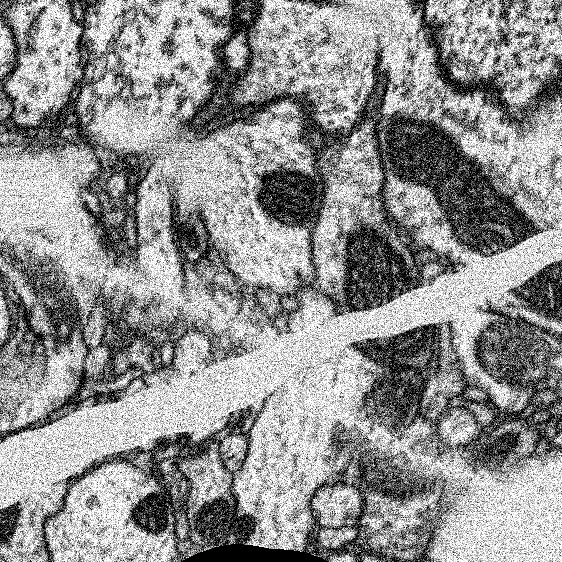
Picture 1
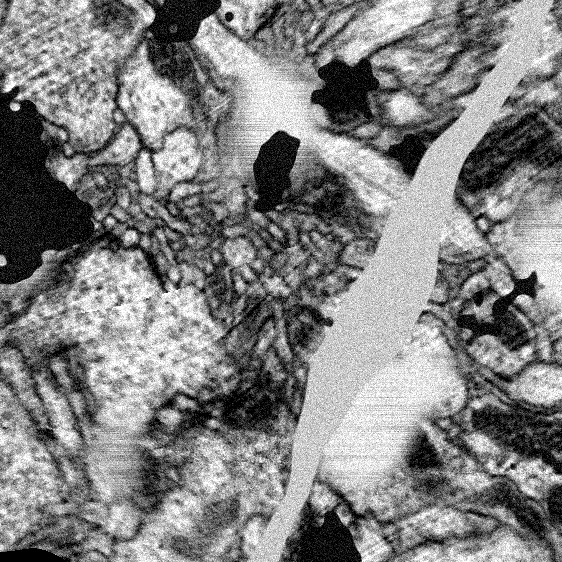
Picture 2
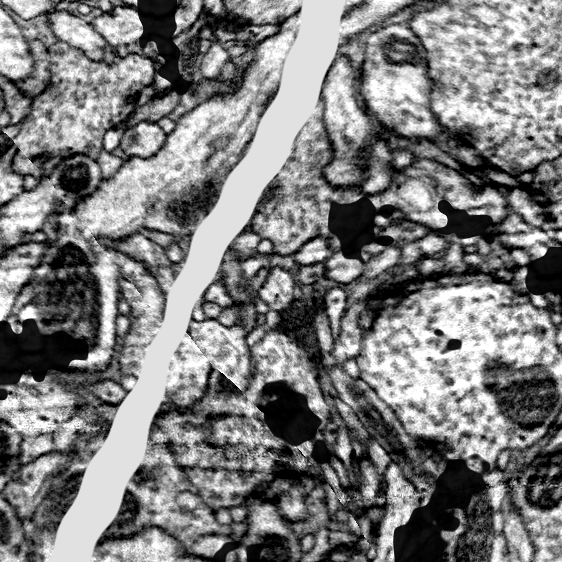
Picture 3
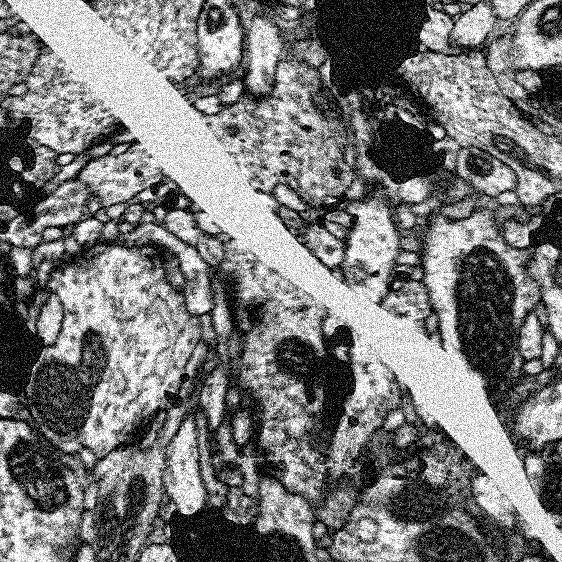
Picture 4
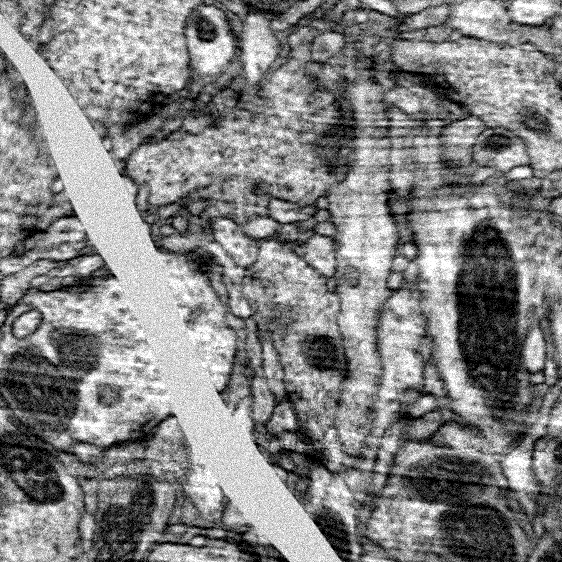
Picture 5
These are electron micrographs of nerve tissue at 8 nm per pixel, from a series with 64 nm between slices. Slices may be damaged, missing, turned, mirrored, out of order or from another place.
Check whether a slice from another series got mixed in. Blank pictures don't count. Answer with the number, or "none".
1

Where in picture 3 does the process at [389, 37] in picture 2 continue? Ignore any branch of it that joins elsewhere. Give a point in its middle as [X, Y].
[76, 32]

